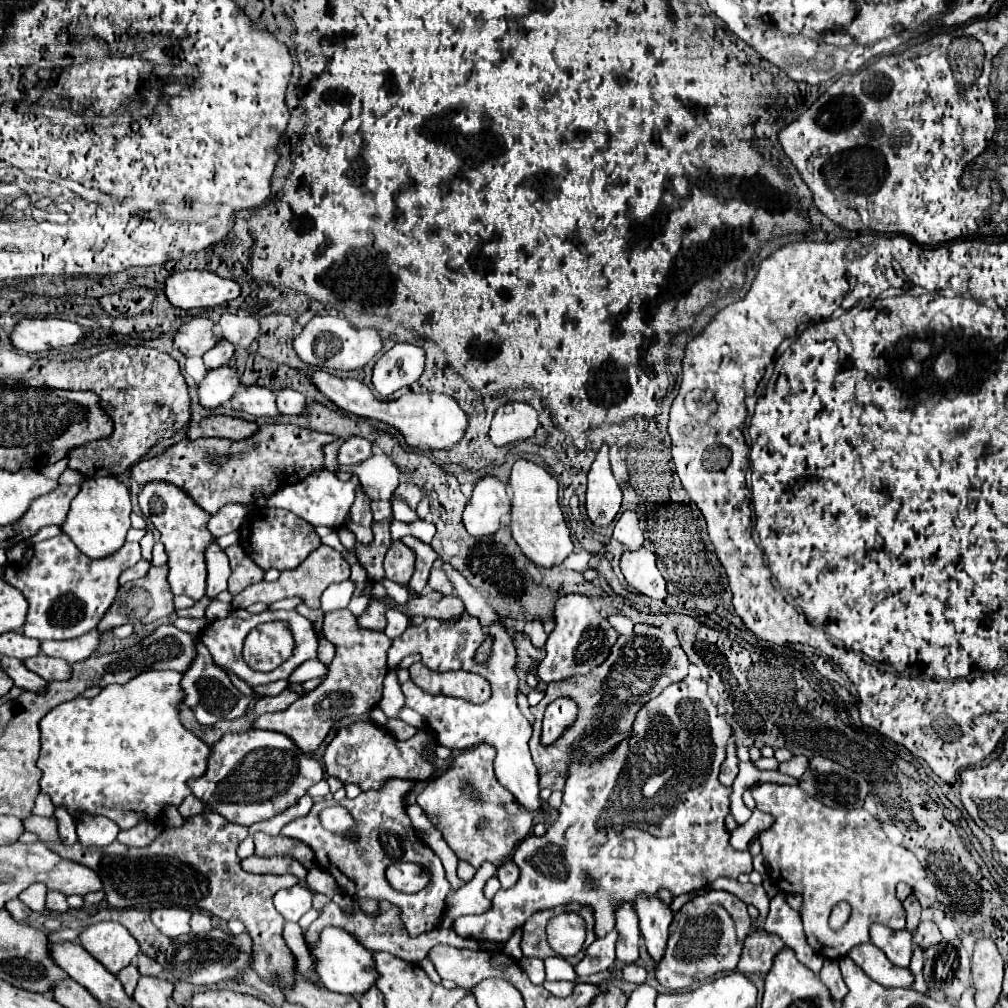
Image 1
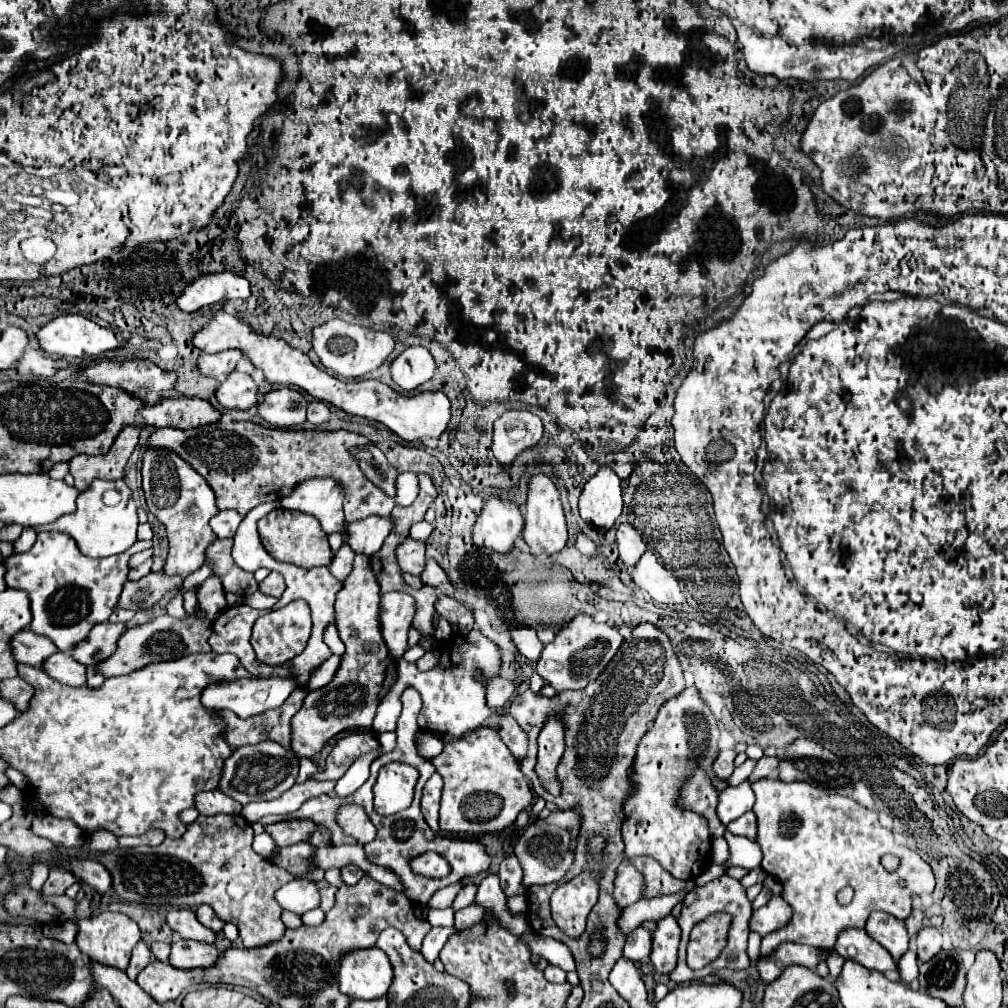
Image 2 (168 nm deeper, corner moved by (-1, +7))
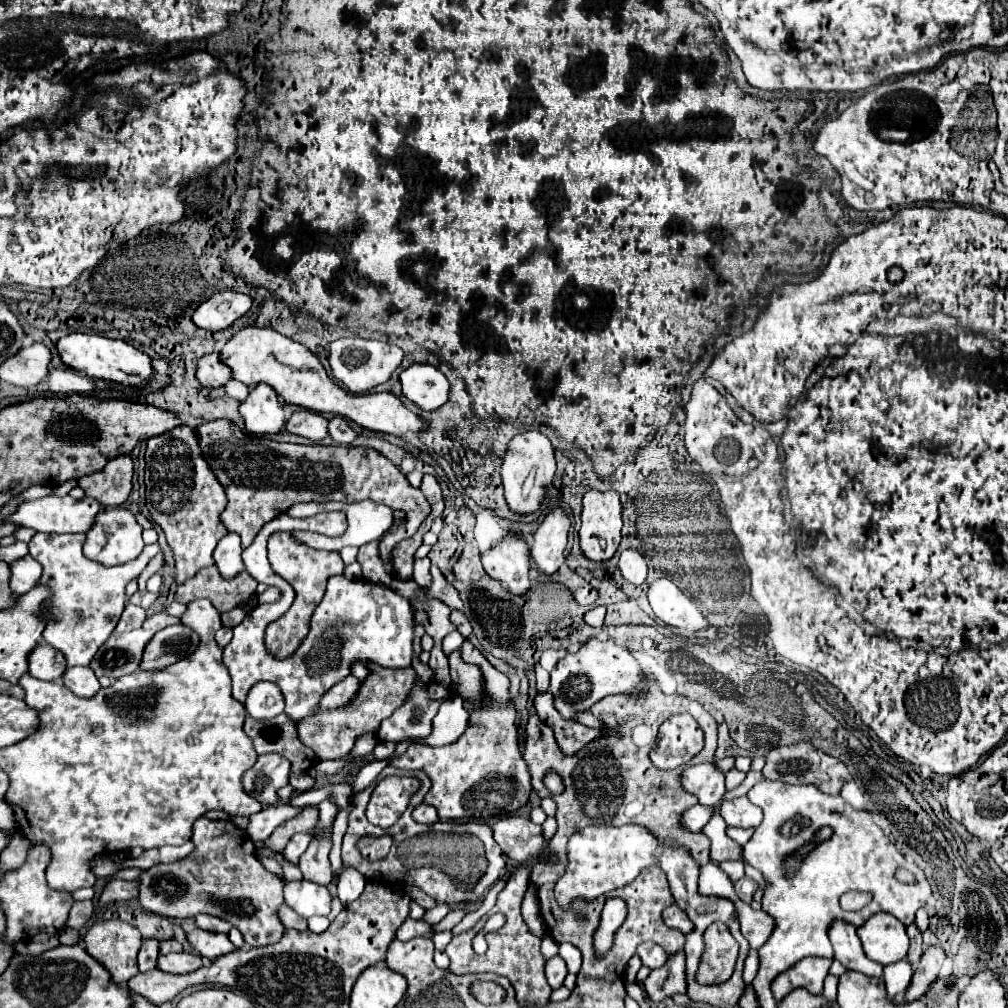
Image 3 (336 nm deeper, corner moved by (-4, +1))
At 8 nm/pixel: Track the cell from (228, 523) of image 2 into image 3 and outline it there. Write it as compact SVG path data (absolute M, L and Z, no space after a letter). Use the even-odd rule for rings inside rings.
M227 534L225 538L221 538L221 542L217 544L213 558L215 558L215 566L219 568L219 574L225 580L231 580L233 576L241 574L245 570L243 560L241 560L241 540L237 534Z

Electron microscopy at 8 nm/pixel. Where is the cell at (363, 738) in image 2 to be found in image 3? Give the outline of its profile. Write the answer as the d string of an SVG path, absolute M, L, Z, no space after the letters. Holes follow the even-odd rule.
M291 774L289 778L291 778L291 780L289 780L289 784L295 788L295 792L309 790L309 788L315 784L315 780L313 780L309 774Z

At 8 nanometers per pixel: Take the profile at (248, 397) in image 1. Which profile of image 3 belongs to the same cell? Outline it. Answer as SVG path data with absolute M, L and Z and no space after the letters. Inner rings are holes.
M301 408L301 410L293 412L285 430L291 434L297 434L297 436L303 436L311 442L321 442L329 436L327 424L329 424L329 420L325 416L319 416L317 412L309 412L309 410Z

